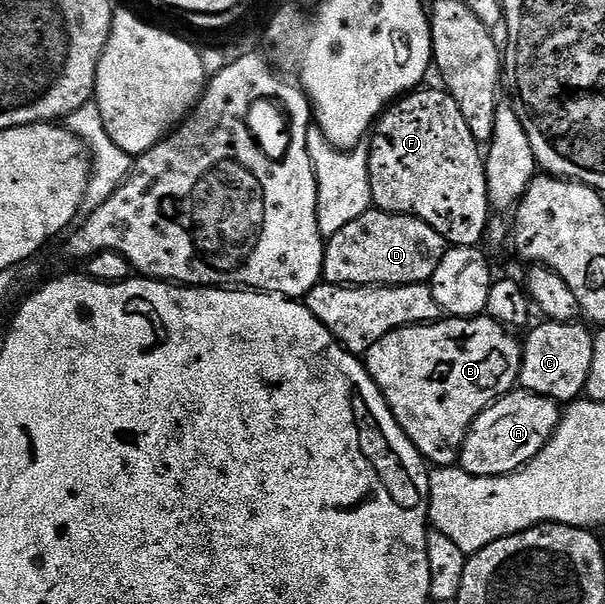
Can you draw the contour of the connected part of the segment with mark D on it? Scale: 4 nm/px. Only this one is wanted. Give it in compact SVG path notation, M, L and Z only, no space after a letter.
M370 210L355 222L347 222L339 234L325 240L325 257L321 275L326 284L346 286L396 286L398 284L423 284L432 281L439 262L443 262L447 245L444 238L427 222L413 216L399 216L395 212Z

